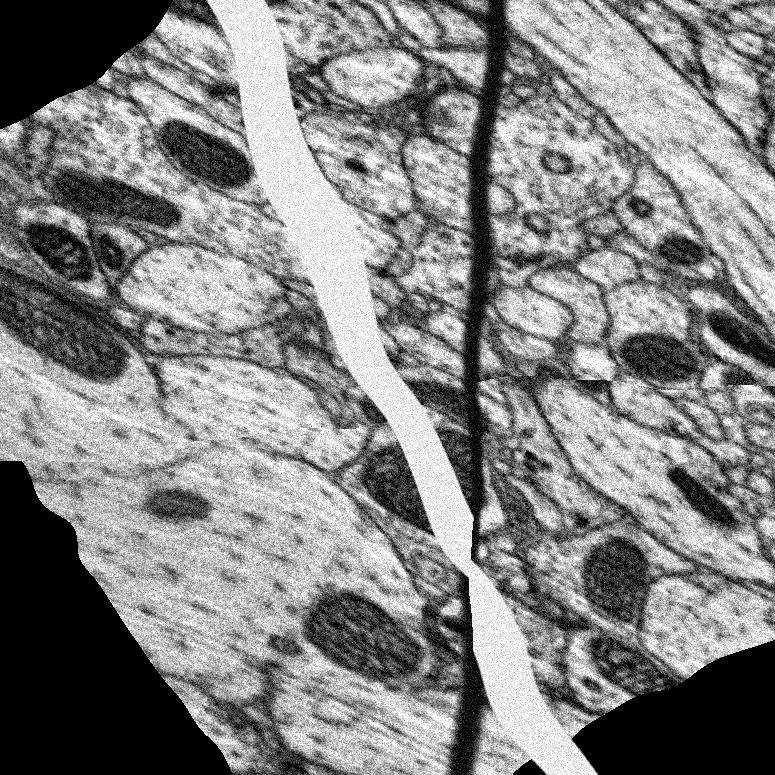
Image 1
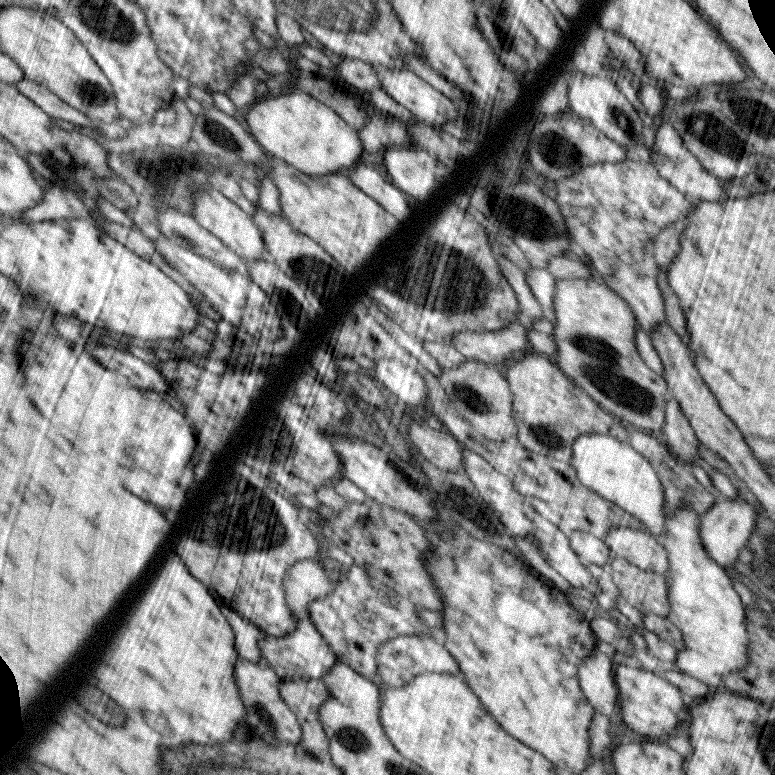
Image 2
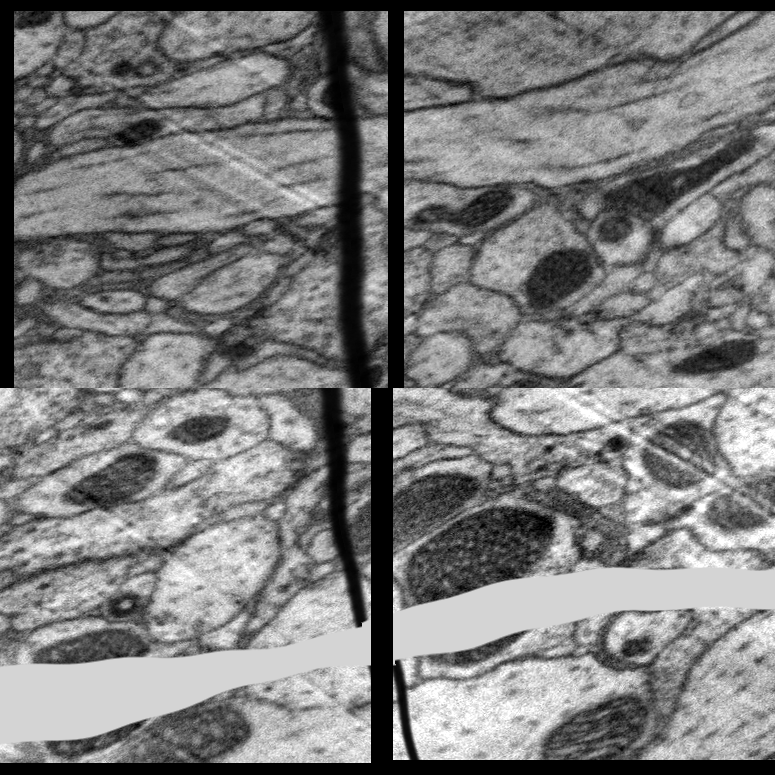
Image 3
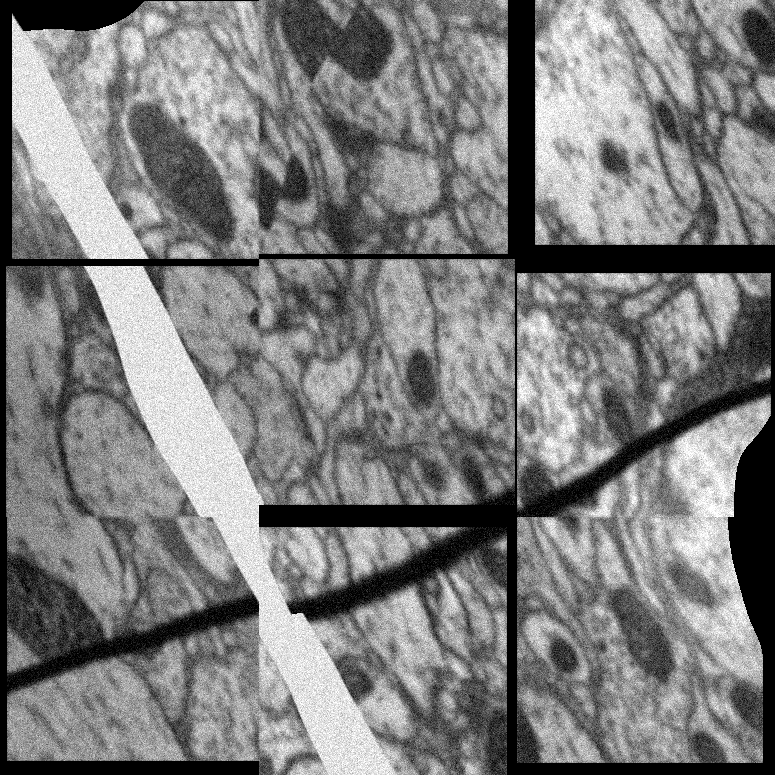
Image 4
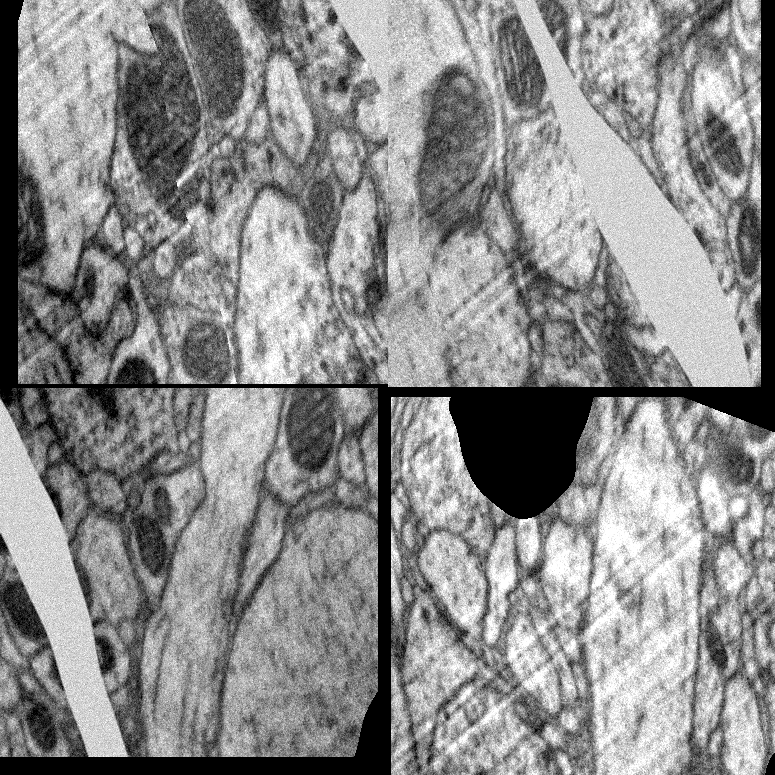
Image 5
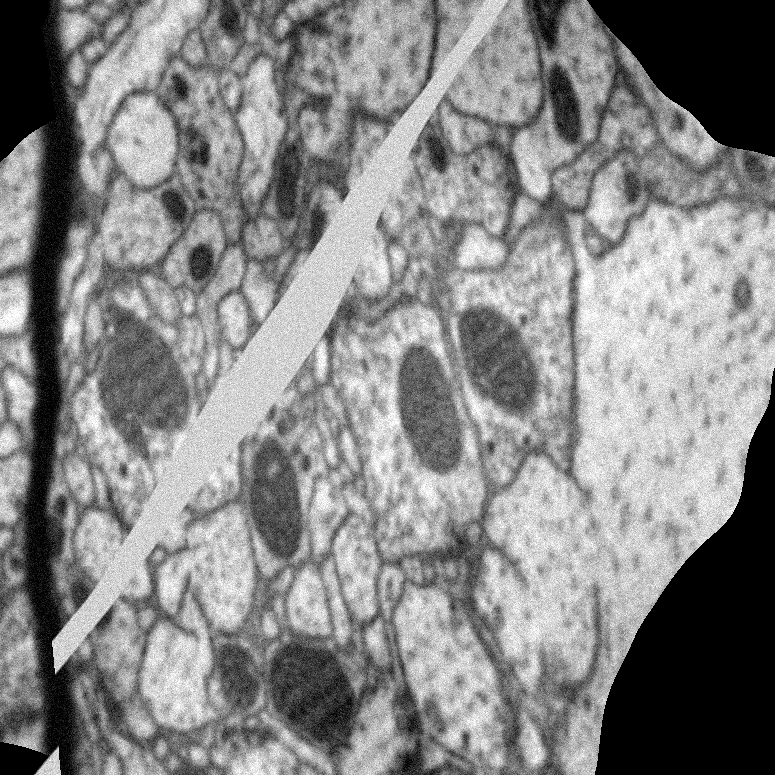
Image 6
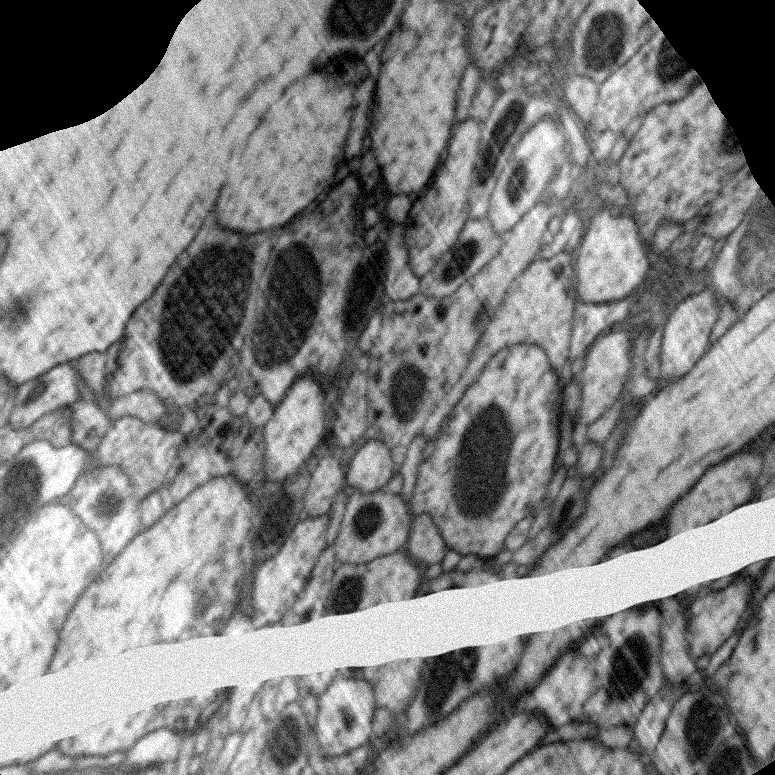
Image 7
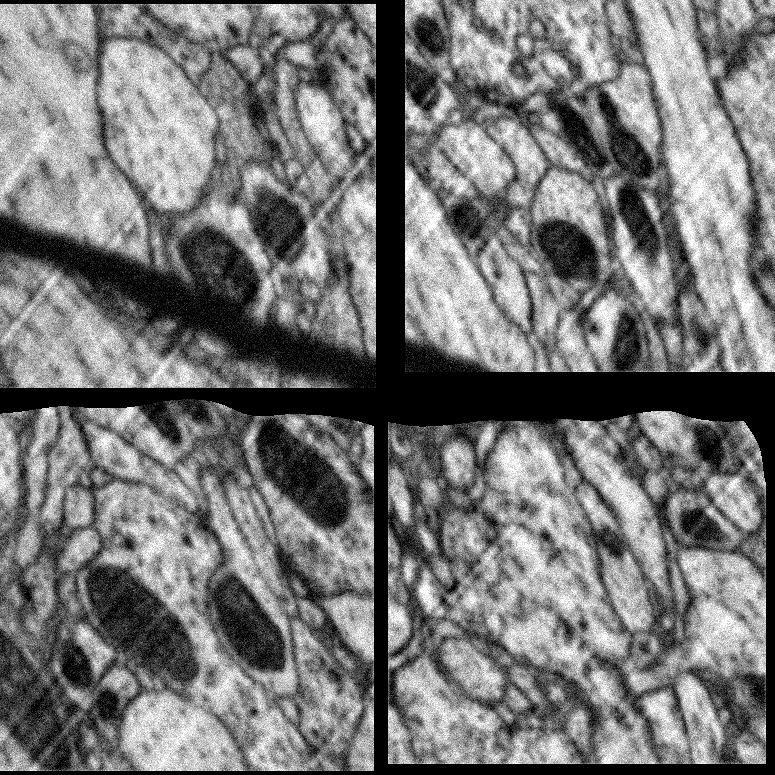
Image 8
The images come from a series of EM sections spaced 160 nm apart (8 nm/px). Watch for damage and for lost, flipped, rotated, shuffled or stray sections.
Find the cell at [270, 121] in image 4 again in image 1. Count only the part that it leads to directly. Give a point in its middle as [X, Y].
[364, 161]

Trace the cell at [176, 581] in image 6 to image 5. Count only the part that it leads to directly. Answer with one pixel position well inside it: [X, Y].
[501, 569]

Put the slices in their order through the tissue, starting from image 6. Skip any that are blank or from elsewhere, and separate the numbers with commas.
6, 2, 7, 5, 3, 1, 8, 4

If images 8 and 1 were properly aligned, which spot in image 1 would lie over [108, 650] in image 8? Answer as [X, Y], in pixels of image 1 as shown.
[105, 233]

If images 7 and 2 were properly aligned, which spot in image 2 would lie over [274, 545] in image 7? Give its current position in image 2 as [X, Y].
[486, 508]

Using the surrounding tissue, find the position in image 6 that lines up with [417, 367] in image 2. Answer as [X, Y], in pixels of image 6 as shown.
[215, 306]

